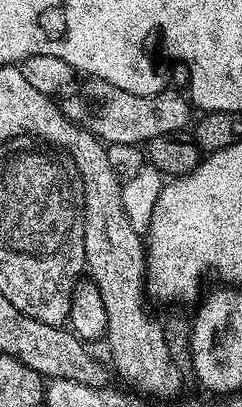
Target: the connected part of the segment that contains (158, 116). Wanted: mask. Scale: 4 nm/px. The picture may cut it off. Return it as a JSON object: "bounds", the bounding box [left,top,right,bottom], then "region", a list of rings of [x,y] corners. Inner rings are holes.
{"bounds":[62,78,193,145],"region":[[[88,78],[87,99],[75,95],[62,104],[63,114],[98,137],[104,145],[146,145],[153,137],[178,135],[186,132],[193,123],[193,107],[186,98],[164,89],[158,95],[134,95],[109,85],[109,81]]]}

